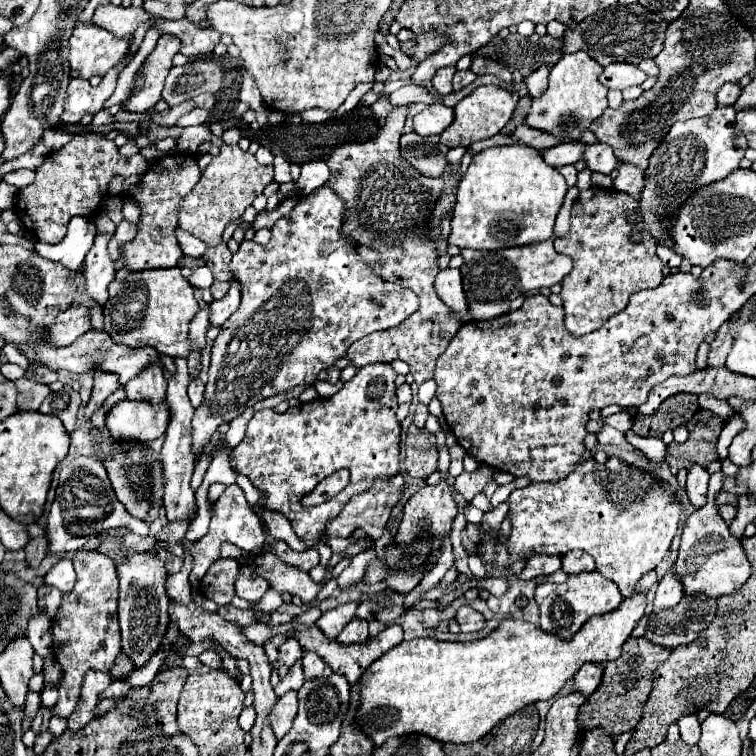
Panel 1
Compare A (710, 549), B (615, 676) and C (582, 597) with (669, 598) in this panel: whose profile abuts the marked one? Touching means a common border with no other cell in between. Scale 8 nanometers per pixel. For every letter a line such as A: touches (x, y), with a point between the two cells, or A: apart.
A: touches (680, 581)
B: apart
C: apart

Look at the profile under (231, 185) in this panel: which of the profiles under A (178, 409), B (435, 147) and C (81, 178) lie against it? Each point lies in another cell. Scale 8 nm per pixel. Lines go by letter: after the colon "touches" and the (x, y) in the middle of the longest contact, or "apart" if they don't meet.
A: apart
B: apart
C: apart

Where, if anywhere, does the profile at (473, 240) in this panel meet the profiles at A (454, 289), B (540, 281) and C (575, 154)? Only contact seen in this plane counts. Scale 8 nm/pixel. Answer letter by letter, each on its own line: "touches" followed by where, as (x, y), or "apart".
A: apart
B: touches (506, 247)
C: touches (545, 161)

